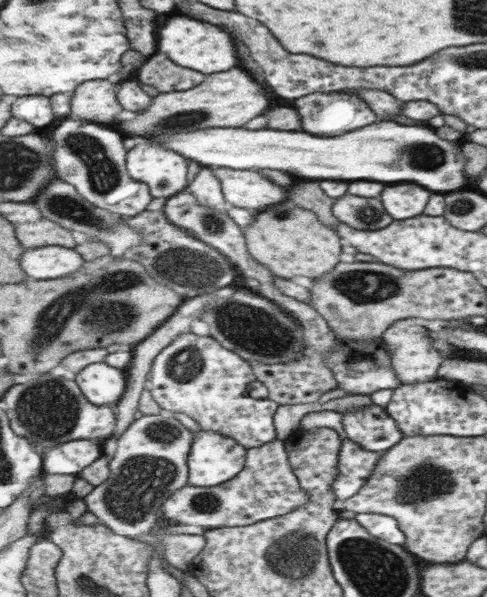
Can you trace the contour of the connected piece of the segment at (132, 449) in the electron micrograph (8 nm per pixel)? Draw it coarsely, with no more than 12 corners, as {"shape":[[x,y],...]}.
{"shape":[[173,414],[135,420],[111,477],[84,500],[144,541],[188,485],[194,430]]}

